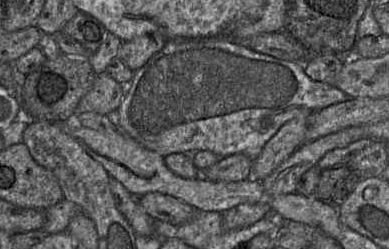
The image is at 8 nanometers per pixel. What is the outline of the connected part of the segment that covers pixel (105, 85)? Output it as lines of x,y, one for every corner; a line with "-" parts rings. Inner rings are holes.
106,72
101,73
95,78
91,89
80,100
76,113
113,114
120,106
123,97
120,83

